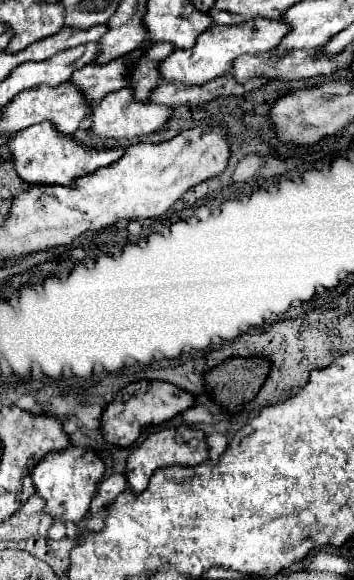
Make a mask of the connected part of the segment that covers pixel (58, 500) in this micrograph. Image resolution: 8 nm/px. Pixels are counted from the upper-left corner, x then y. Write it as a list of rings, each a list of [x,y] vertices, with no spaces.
[[[71,446],[65,450],[49,452],[33,470],[33,482],[39,496],[47,500],[47,512],[59,520],[81,522],[89,510],[91,500],[97,494],[97,486],[103,480],[105,464],[93,448]]]

